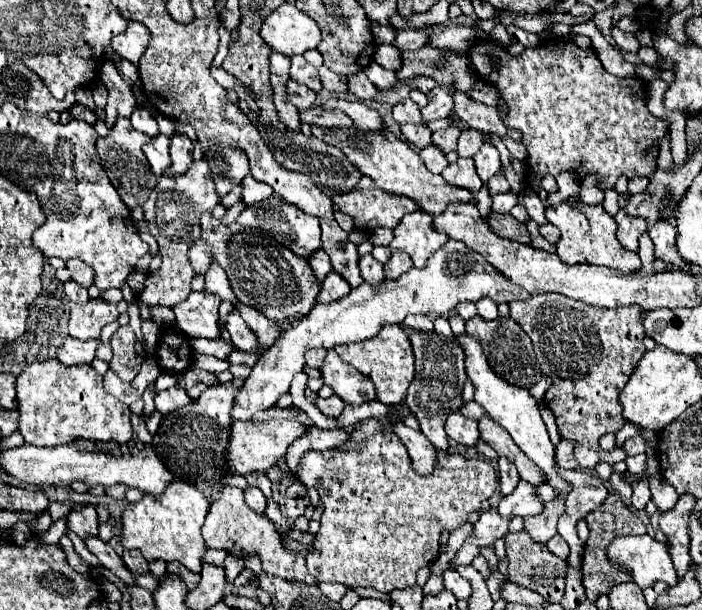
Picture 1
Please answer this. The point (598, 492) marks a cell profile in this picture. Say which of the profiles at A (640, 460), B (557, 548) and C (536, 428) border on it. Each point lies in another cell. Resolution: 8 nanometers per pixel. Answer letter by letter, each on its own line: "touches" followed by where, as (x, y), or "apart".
A: apart
B: touches (566, 543)
C: touches (564, 479)

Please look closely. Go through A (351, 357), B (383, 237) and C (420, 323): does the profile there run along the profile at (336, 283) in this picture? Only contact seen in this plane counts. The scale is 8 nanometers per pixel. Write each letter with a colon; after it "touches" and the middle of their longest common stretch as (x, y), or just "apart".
A: apart
B: apart
C: apart

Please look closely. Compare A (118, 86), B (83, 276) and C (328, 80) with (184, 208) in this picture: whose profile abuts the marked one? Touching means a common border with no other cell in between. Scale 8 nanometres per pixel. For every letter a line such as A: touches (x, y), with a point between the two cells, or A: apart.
A: apart
B: apart
C: apart

